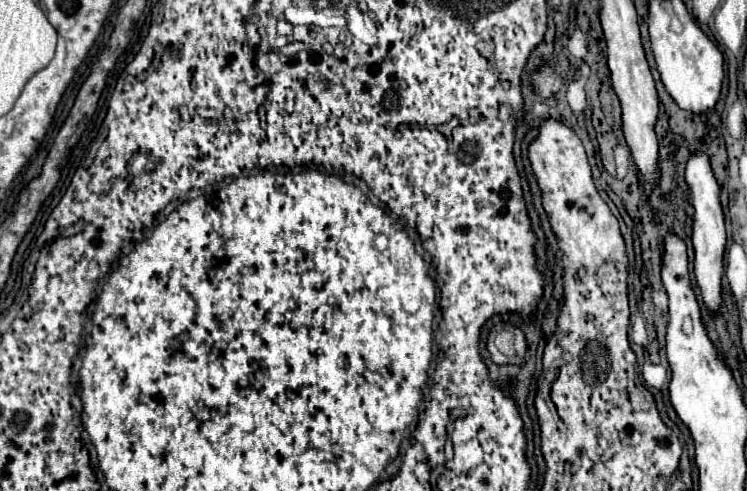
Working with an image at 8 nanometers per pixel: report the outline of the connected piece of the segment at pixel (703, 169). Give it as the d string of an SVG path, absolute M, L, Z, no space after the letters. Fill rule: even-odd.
M693 152L691 160L685 168L685 180L691 188L691 202L695 208L693 216L693 246L695 246L695 276L701 288L701 296L705 306L711 312L719 310L721 304L721 276L723 276L723 252L725 252L725 218L719 202L719 184L713 176L709 158L701 152Z

